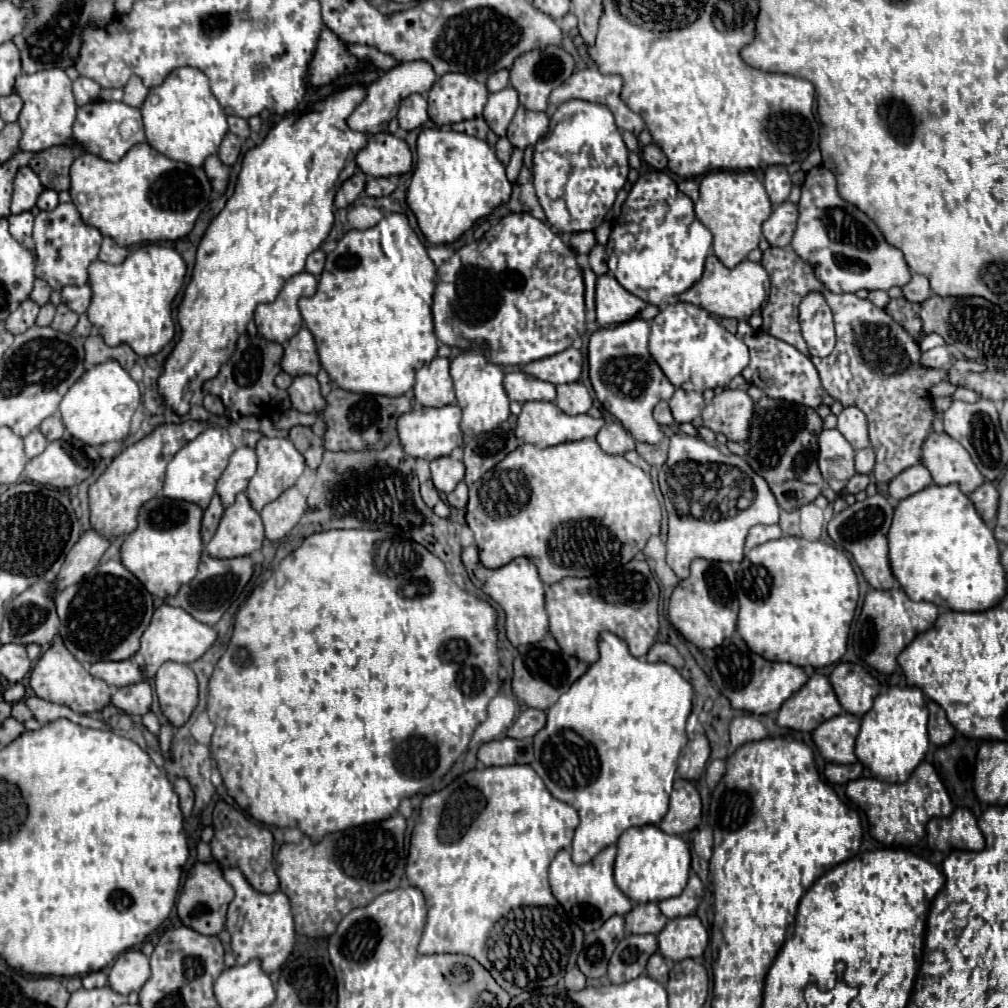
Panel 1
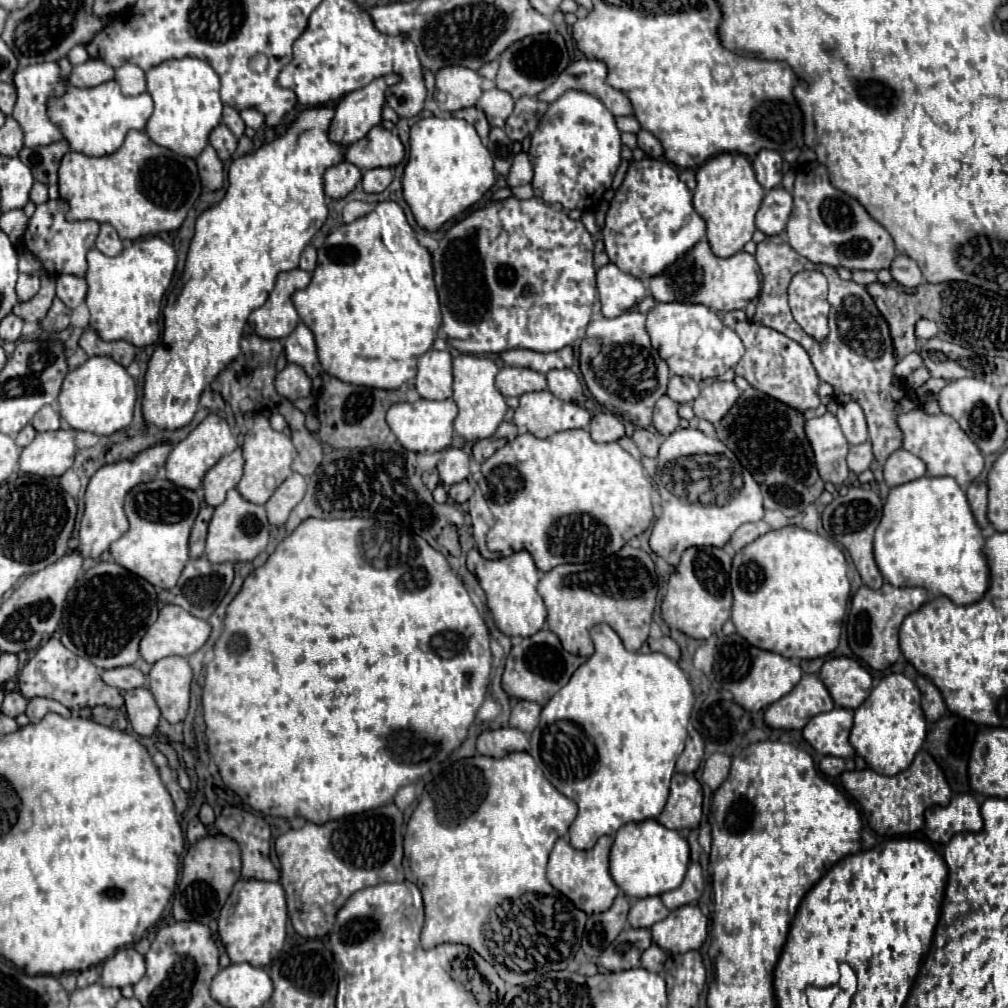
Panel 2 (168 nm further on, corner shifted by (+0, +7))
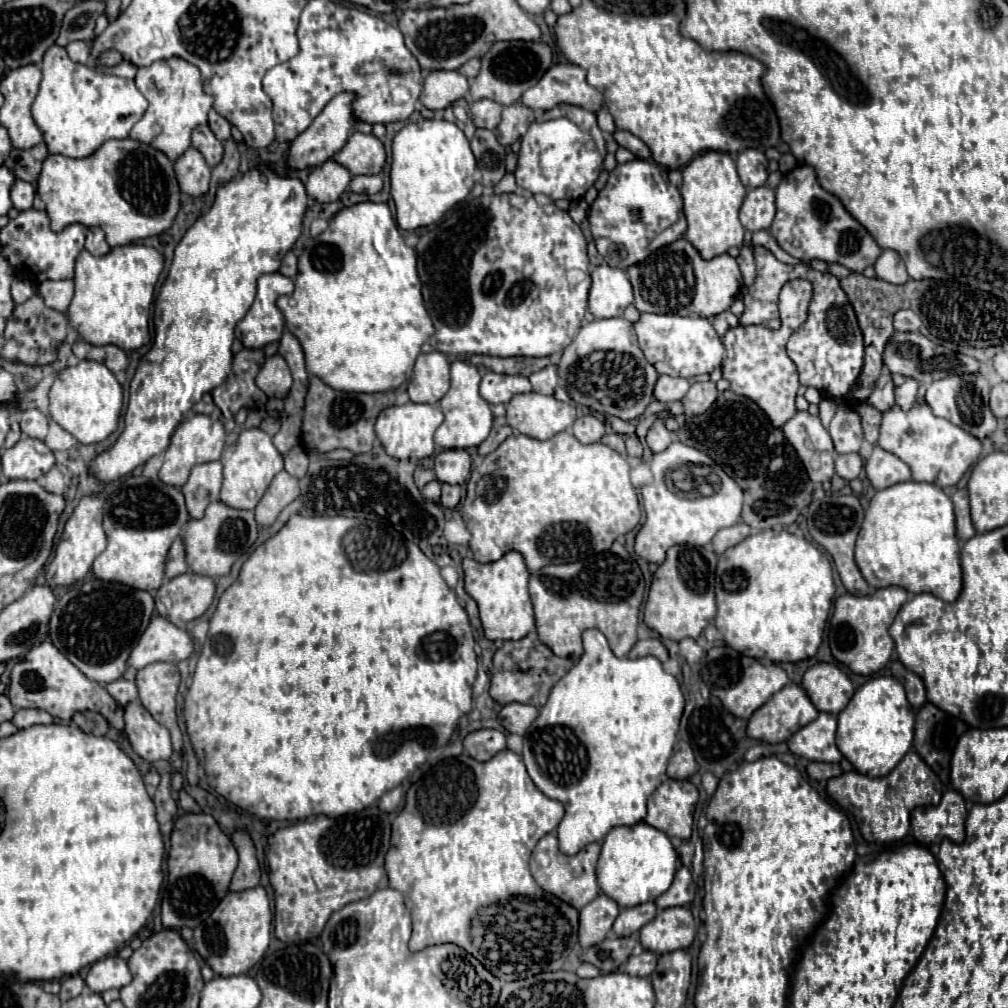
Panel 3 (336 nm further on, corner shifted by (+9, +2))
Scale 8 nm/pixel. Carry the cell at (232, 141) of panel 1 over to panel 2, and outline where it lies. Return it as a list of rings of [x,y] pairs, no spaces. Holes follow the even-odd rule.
[[[218,124],[210,132],[210,144],[216,148],[220,160],[228,160],[236,152],[236,138],[224,124]]]

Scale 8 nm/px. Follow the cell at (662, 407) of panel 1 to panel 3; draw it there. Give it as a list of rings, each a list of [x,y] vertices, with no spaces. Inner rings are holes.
[[[655,419],[655,423],[647,431],[647,445],[651,447],[651,451],[653,453],[663,451],[665,447],[669,447],[671,441],[673,441],[673,437],[671,437],[671,433],[665,427],[665,419]]]

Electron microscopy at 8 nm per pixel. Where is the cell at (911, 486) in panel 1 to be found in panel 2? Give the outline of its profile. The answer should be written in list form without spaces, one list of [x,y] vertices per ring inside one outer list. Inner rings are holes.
[[[904,448],[890,454],[890,458],[886,458],[886,462],[884,462],[884,482],[890,488],[916,480],[916,478],[922,478],[924,474],[926,474],[926,464]]]

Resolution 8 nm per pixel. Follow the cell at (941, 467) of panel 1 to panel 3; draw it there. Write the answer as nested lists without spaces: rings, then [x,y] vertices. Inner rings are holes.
[[[915,403],[913,409],[901,411],[897,405],[883,413],[879,445],[903,459],[915,481],[927,481],[937,485],[957,485],[959,479],[971,469],[981,453],[981,441],[973,439],[973,435],[961,431],[961,427],[941,419],[929,411],[929,405]]]

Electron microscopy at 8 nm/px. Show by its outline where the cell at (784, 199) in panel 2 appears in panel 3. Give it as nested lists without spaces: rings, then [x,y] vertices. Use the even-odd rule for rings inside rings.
[[[757,187],[745,195],[739,219],[749,231],[765,231],[775,217],[775,191],[771,187]]]

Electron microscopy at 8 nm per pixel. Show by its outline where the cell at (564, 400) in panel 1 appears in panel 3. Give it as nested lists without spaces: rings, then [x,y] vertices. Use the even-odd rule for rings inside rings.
[[[549,365],[533,375],[529,375],[529,381],[533,385],[533,391],[535,393],[541,393],[541,395],[553,395],[555,393],[555,387],[557,387],[557,367],[555,365]]]

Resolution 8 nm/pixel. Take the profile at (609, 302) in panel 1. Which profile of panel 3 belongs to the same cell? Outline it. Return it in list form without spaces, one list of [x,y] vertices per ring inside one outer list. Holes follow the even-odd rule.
[[[599,265],[593,269],[591,279],[589,311],[593,317],[623,317],[625,307],[633,303],[633,287],[629,283],[629,275],[621,269]]]

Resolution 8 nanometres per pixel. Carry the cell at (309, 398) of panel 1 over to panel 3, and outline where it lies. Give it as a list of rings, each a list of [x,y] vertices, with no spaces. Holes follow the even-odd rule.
[[[273,355],[265,361],[255,383],[267,397],[285,399],[293,385],[293,377],[291,377],[291,371],[289,371],[285,359],[281,359],[281,355]]]

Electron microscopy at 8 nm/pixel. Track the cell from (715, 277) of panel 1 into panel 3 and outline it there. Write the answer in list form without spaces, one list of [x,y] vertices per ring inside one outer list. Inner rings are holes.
[[[685,237],[657,249],[645,259],[645,263],[629,267],[627,275],[633,285],[635,307],[641,313],[715,317],[727,311],[743,289],[739,265],[731,255],[725,253],[717,259],[705,261]]]

